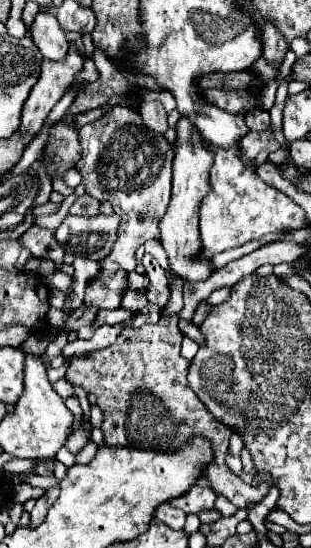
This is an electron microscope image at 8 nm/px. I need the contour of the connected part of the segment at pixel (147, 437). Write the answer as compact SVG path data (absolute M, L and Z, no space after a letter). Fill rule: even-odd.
M144 325L142 329L128 329L126 333L120 333L118 341L108 349L92 351L90 357L74 355L66 379L98 397L96 405L104 413L100 429L108 447L166 451L186 445L196 433L208 437L214 447L214 463L204 469L204 477L210 479L214 493L226 497L236 509L250 509L264 499L270 485L248 485L226 467L224 455L228 451L232 429L216 421L188 387L186 375L190 361L180 355L180 343L182 333L178 325Z

